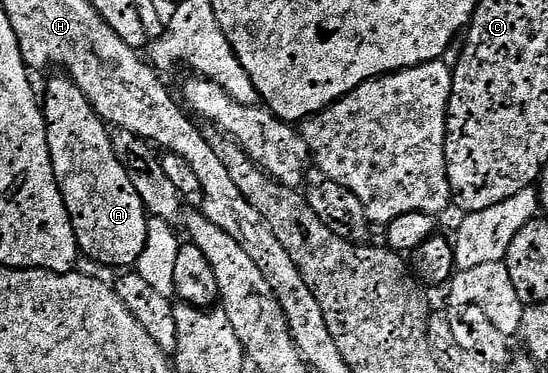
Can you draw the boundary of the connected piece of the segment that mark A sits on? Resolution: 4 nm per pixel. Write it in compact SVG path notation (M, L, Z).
M63 73L57 76L57 79L50 80L48 88L42 91L42 110L54 173L72 222L76 243L85 256L88 254L90 258L97 259L100 263L113 263L116 267L124 267L120 269L131 268L146 245L150 216L144 210L142 197L138 197L134 185L130 185L126 169L122 169L118 157L114 157L112 137L104 120L90 105L82 89L74 85L72 79Z

